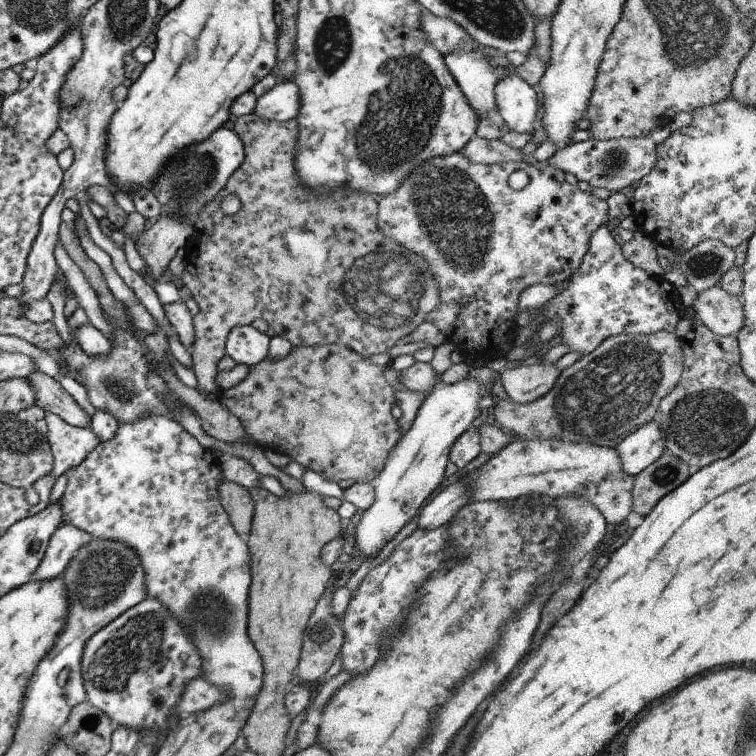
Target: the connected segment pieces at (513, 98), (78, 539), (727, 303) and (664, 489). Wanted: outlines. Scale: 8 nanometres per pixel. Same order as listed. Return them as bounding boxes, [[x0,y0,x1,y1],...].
[[493,75,537,134],[30,522,92,582],[692,284,743,337],[631,449,688,517]]

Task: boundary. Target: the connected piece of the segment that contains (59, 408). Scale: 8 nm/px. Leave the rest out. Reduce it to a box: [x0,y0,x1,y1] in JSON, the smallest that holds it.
[25,370,90,427]

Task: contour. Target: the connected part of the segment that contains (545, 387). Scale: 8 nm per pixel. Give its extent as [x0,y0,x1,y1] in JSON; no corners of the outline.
[499,362,559,404]

